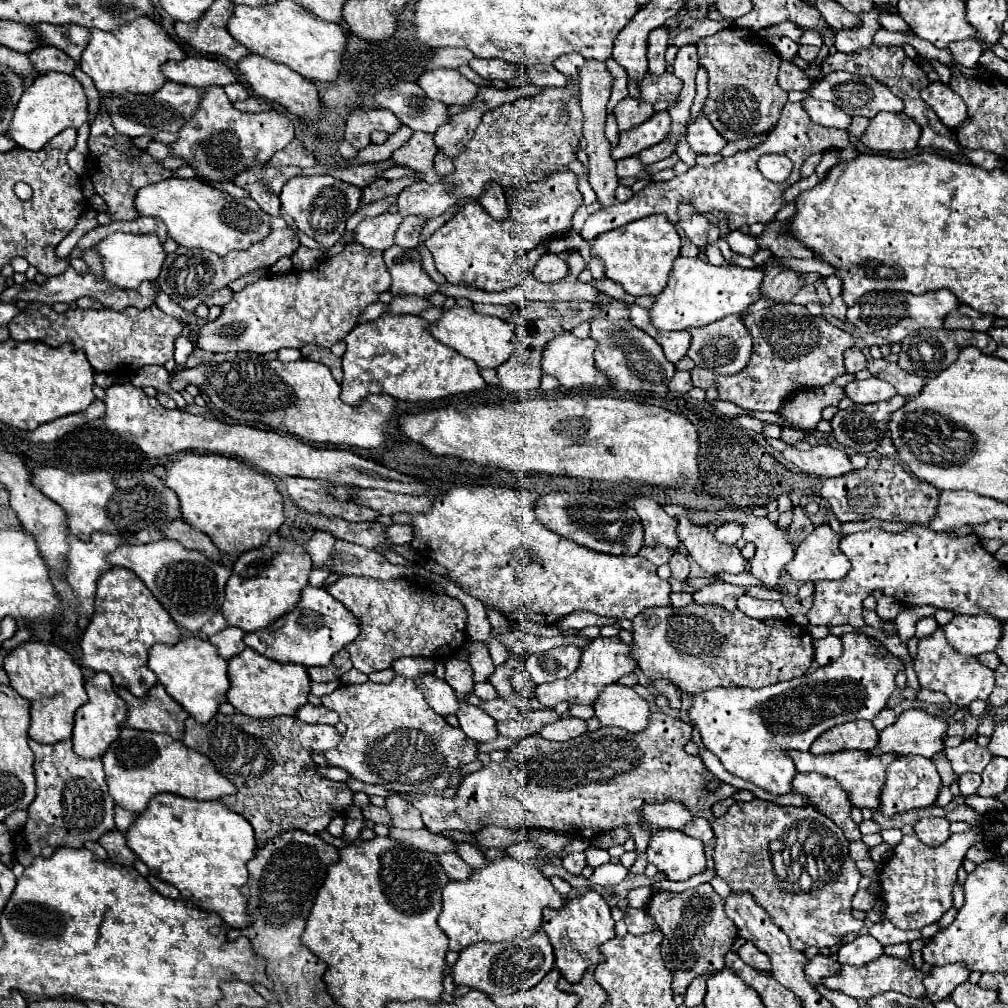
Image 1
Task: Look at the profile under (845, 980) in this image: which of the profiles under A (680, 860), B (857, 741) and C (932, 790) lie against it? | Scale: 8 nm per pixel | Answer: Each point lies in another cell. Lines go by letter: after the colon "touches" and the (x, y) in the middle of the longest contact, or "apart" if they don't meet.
A: apart
B: apart
C: apart

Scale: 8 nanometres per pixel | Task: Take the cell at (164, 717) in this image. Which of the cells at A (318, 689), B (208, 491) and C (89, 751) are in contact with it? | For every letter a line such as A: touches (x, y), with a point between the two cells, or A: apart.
A: apart
B: apart
C: touches (125, 704)

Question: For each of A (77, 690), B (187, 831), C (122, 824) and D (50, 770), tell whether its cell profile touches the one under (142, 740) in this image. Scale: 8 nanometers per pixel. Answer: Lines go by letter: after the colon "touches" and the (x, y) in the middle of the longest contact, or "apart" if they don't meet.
A: apart
B: touches (179, 796)
C: touches (125, 810)
D: touches (106, 782)

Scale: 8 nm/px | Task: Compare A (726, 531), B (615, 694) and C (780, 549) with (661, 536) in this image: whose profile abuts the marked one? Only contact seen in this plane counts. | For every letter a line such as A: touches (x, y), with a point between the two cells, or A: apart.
A: apart
B: apart
C: touches (667, 512)

